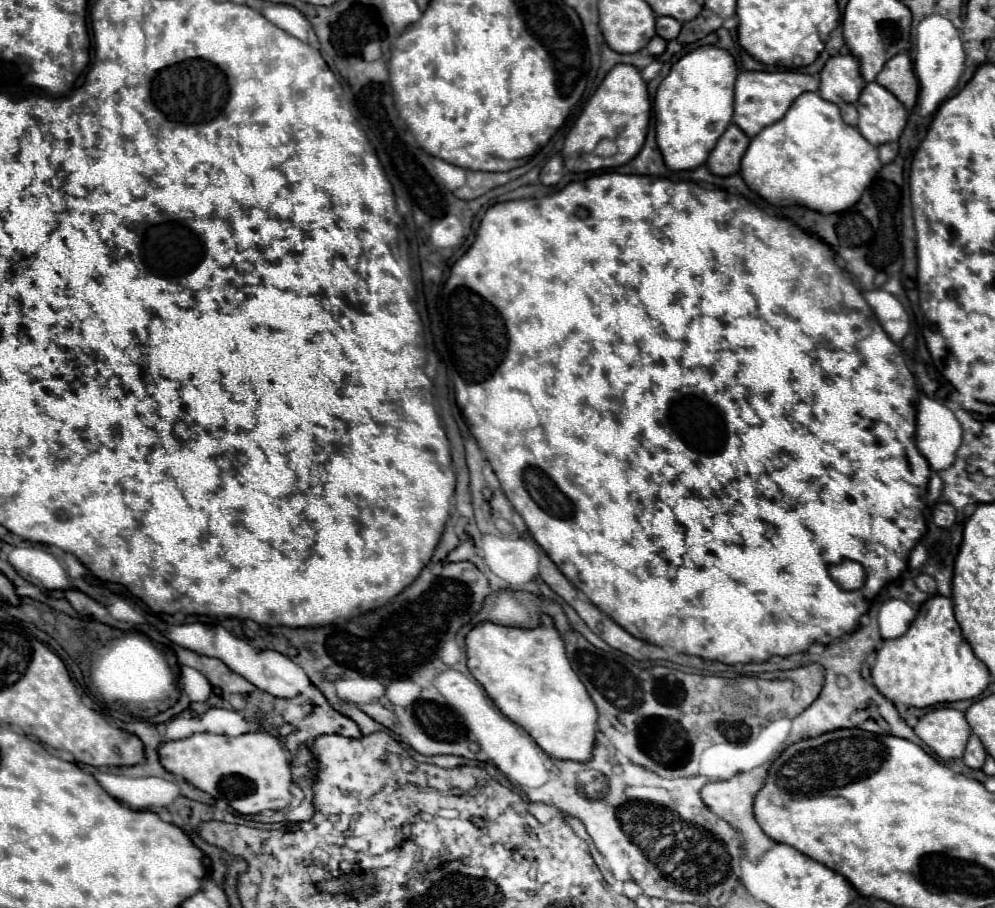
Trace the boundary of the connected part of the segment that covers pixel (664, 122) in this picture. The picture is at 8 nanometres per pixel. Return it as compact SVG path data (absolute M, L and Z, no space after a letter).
M706 45L678 59L668 77L662 79L654 97L656 141L670 169L684 171L706 163L710 149L714 149L718 137L732 121L736 75L734 57L726 49Z

